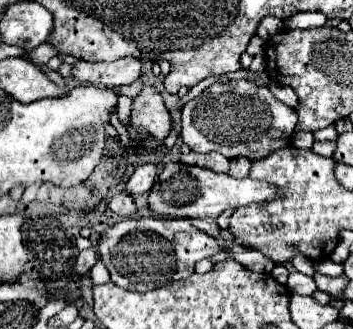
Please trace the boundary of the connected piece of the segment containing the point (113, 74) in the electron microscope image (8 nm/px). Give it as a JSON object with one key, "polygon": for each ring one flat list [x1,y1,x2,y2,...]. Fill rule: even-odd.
{"polygon":[[135,57,117,59,113,63,79,61,73,65,73,77,79,81,87,81,91,85,115,89,121,85,129,85,141,77,141,61]]}

